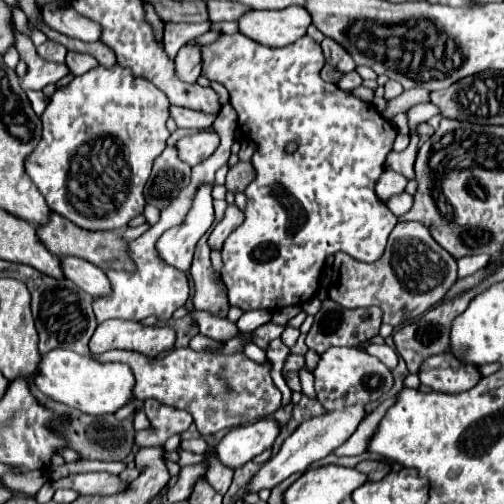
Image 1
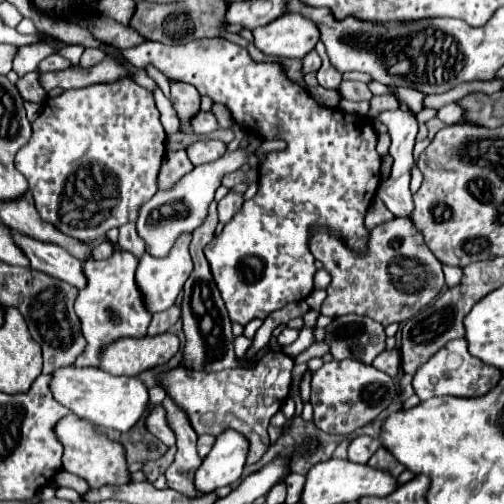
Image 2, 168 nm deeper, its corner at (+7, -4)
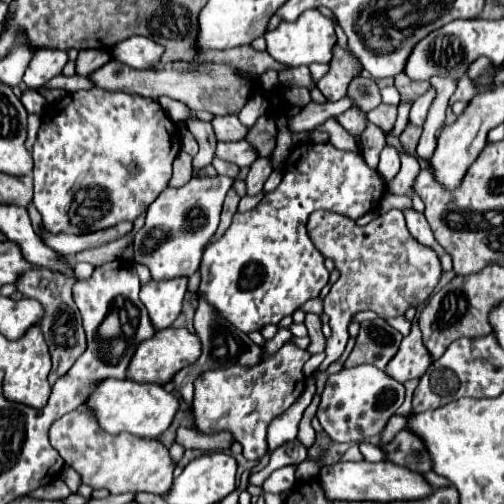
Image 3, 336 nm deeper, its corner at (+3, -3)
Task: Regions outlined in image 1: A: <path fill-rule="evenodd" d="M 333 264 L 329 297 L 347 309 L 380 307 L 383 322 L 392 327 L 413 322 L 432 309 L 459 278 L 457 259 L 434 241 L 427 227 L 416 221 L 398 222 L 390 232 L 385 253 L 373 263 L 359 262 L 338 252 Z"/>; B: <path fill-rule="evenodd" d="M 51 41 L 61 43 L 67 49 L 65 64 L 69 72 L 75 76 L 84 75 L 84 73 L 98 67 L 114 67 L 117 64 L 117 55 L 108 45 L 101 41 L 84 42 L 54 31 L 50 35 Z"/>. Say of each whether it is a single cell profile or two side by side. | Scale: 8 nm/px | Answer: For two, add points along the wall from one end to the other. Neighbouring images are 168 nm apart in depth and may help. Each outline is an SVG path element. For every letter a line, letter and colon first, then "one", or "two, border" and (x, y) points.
A: one
B: two, border (67, 51), (86, 52), (99, 65)

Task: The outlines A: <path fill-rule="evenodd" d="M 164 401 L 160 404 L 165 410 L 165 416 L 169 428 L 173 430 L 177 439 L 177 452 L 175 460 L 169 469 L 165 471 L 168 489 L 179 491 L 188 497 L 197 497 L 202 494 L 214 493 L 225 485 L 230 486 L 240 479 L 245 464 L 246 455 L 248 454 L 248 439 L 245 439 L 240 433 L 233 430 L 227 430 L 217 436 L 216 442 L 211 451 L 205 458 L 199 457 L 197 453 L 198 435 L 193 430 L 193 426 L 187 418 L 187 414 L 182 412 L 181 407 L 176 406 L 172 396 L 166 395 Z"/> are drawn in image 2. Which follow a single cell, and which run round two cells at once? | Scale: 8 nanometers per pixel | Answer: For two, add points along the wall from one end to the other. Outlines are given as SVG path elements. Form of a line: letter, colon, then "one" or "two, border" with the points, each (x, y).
A: two, border (202, 458), (192, 478), (194, 487), (198, 492), (202, 493)

